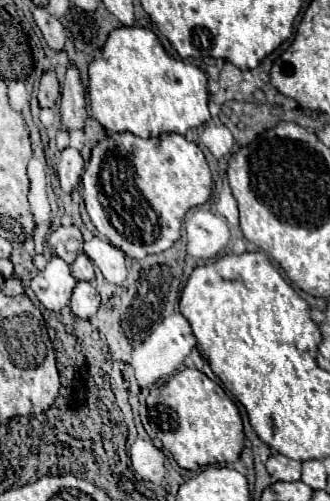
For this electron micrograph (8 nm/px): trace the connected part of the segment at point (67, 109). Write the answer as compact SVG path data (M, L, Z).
M71 65L67 69L67 79L61 91L61 129L75 131L85 127L87 109L85 109L85 89L81 85L79 71Z

